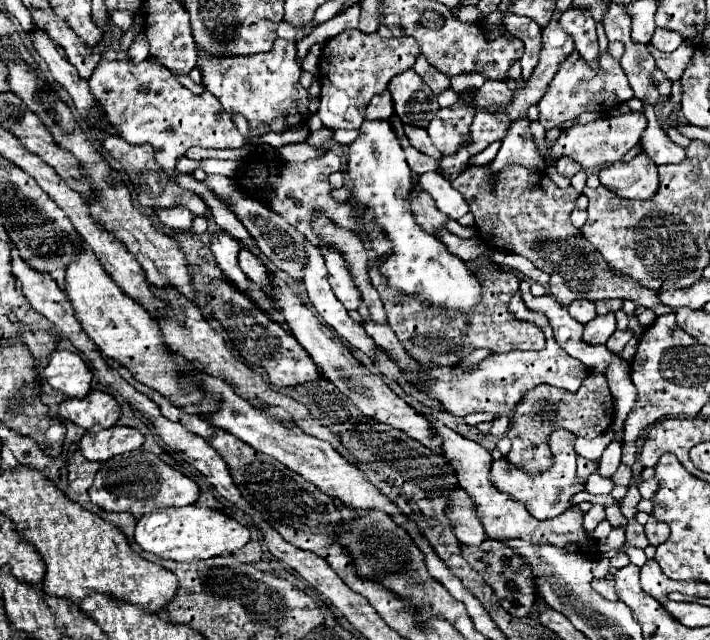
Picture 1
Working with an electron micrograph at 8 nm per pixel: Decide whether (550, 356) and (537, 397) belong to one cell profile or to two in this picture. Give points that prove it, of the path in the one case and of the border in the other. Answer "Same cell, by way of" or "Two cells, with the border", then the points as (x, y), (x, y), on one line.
Two cells, with the border (513, 411), (516, 404), (523, 398), (523, 395), (532, 388), (537, 387), (538, 384), (550, 384), (550, 386), (563, 388), (568, 391)

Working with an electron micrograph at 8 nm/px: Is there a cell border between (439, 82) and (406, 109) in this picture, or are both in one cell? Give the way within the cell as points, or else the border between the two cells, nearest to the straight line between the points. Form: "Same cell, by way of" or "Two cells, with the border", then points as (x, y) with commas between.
Two cells, with the border (413, 69), (427, 84), (427, 87), (430, 87), (431, 91), (437, 95)

